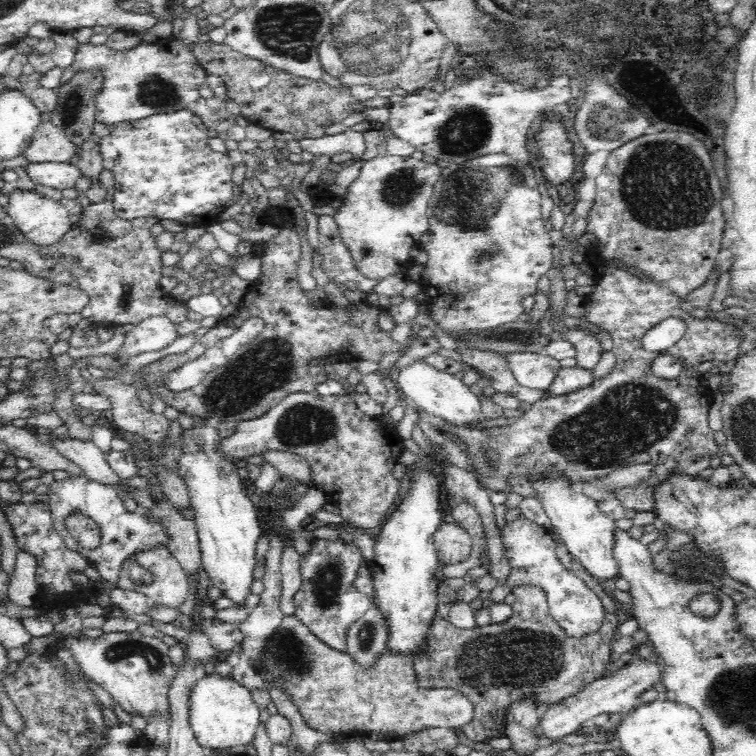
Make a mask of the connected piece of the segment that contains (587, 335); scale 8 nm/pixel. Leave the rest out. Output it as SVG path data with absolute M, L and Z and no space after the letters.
M578 327L567 328L565 333L557 334L558 338L566 338L575 348L574 360L576 367L584 368L584 371L592 373L603 354L602 347L597 338L587 329Z

